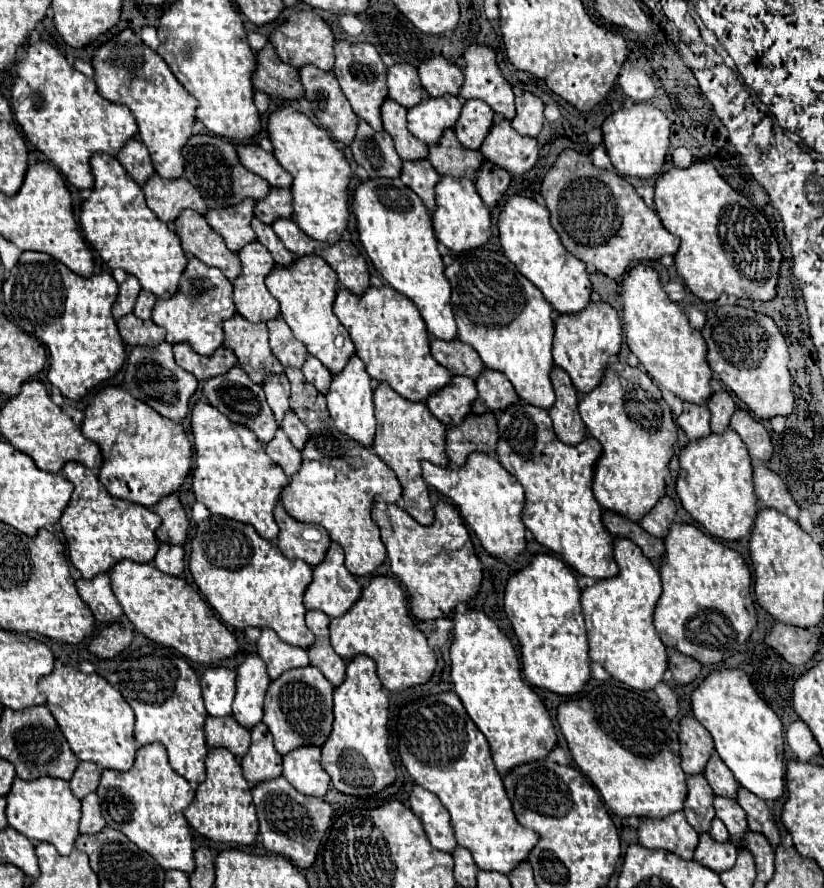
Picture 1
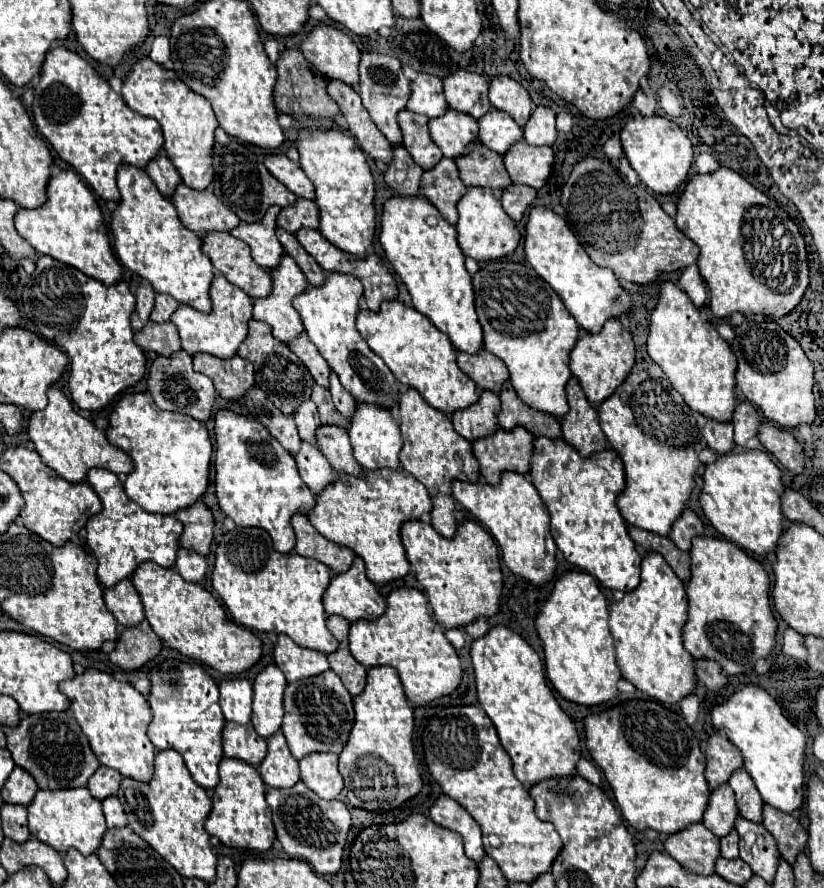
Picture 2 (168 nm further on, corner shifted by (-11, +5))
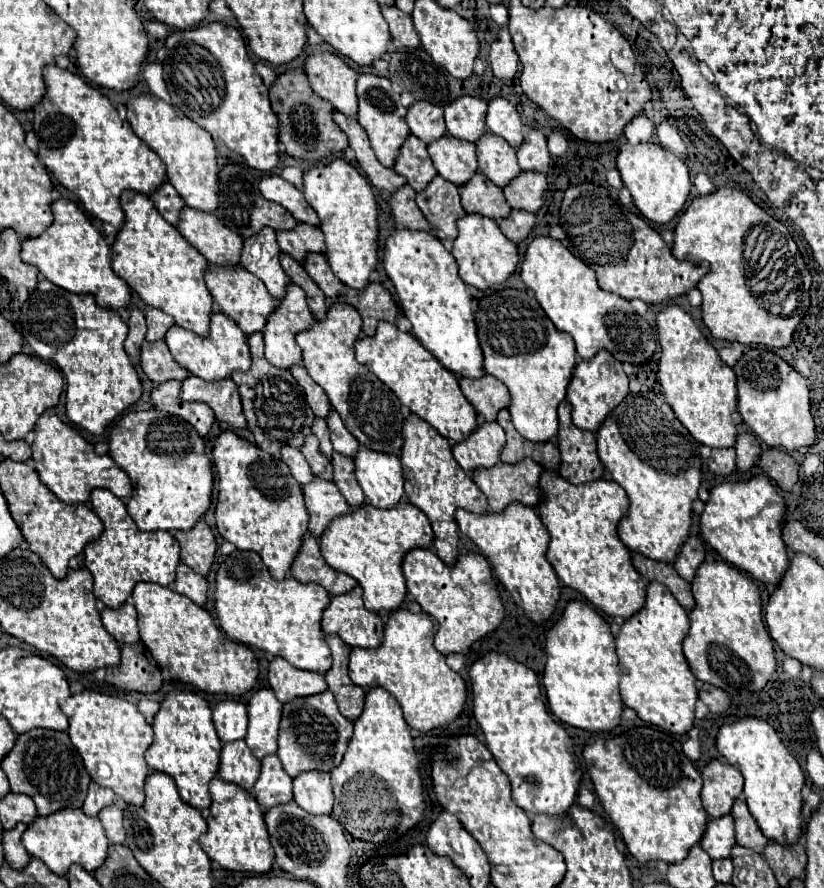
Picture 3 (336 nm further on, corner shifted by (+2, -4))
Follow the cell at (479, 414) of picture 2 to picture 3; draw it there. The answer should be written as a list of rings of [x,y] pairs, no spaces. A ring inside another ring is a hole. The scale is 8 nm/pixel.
[[[482,421],[478,427],[460,443],[452,445],[452,455],[464,471],[476,467],[492,467],[500,461],[500,449],[504,447],[504,429],[492,421]]]

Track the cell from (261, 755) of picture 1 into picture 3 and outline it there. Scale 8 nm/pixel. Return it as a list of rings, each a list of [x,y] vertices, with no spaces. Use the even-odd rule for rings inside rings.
[[[268,755],[262,759],[260,777],[252,793],[262,809],[270,809],[292,799],[292,777],[282,769],[278,755]]]

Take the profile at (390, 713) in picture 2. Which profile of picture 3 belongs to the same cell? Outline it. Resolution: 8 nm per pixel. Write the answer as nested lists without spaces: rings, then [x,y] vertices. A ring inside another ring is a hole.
[[[382,687],[366,691],[364,709],[354,721],[354,735],[340,767],[330,771],[334,787],[334,815],[356,839],[382,843],[406,833],[424,815],[424,797],[418,775],[418,759],[410,727],[394,695]]]

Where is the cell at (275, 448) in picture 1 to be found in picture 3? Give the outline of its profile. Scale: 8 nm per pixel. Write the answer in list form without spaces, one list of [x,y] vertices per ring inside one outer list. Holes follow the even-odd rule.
[[[314,477],[312,483],[302,485],[302,491],[310,517],[308,529],[314,537],[318,537],[334,517],[348,513],[348,503],[332,481]]]

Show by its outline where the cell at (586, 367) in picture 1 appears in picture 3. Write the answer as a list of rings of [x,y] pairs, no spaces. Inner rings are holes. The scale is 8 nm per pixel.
[[[598,351],[590,361],[582,361],[574,367],[572,379],[568,385],[566,399],[572,405],[572,421],[576,427],[586,431],[596,431],[604,417],[628,395],[628,377],[622,369],[622,363],[614,359],[610,351]]]

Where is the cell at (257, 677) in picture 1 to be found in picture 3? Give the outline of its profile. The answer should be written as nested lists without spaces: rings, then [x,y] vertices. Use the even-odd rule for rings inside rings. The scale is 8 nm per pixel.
[[[258,689],[248,701],[248,733],[244,737],[246,745],[254,757],[262,759],[276,753],[278,723],[282,715],[282,703],[276,699],[272,689]]]

